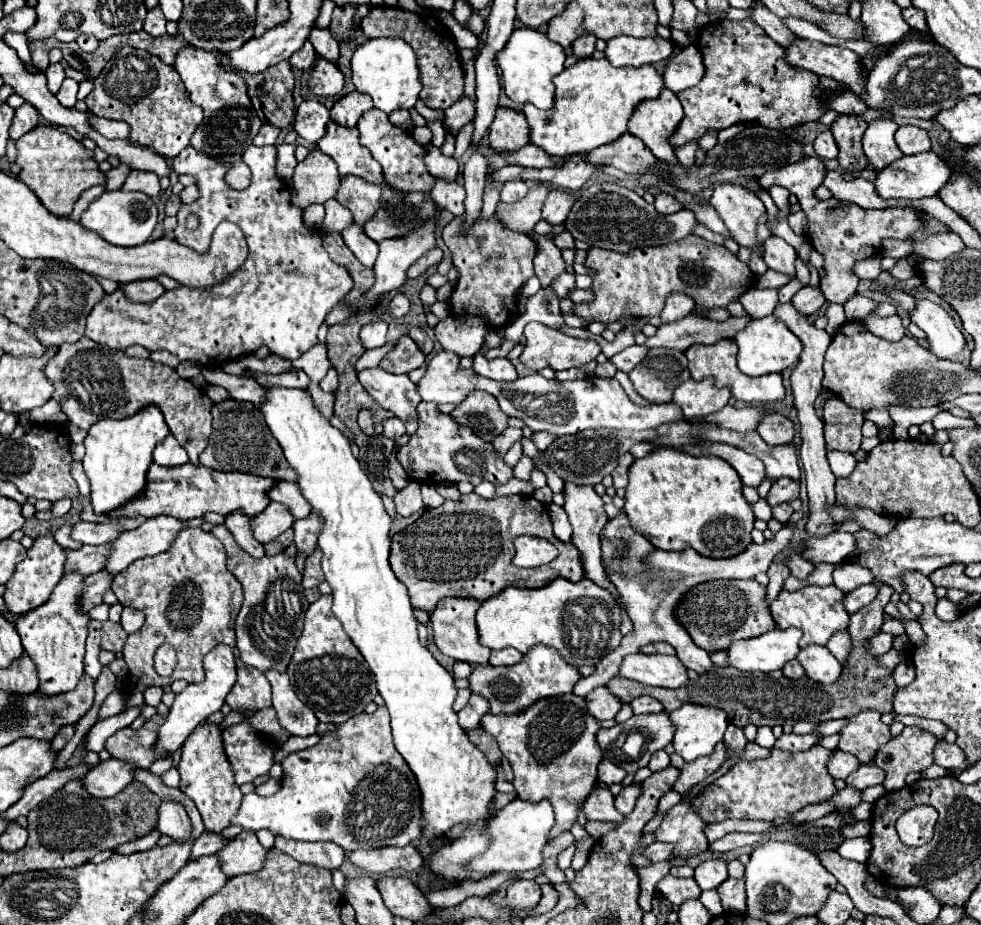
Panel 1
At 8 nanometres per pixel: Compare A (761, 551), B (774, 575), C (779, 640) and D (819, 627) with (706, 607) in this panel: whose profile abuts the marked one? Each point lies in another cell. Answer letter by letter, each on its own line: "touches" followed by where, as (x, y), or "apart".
A: touches (687, 593)
B: touches (765, 597)
C: touches (750, 638)
D: touches (772, 616)

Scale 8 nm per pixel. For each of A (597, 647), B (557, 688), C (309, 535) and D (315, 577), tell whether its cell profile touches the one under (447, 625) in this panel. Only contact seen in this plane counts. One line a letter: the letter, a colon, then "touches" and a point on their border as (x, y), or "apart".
A: touches (478, 630)
B: touches (480, 664)
C: apart
D: apart

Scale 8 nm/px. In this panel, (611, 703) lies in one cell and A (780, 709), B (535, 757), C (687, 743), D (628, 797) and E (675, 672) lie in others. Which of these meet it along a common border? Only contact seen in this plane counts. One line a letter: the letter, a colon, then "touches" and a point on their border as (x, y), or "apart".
A: touches (614, 694)
B: touches (590, 712)
C: apart
D: apart
E: apart

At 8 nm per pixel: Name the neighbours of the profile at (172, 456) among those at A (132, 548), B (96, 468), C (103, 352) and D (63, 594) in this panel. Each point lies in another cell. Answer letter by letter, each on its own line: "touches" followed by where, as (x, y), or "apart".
A: apart
B: touches (155, 446)
C: touches (181, 445)
D: apart

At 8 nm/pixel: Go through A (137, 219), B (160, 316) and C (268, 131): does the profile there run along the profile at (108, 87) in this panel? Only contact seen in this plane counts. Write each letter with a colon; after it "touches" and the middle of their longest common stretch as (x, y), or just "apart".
A: apart
B: touches (179, 153)
C: apart

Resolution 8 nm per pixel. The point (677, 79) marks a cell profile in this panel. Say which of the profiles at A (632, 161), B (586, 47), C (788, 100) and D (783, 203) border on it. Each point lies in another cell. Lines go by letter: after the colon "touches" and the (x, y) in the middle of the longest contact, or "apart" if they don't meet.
A: apart
B: apart
C: touches (703, 68)
D: apart

